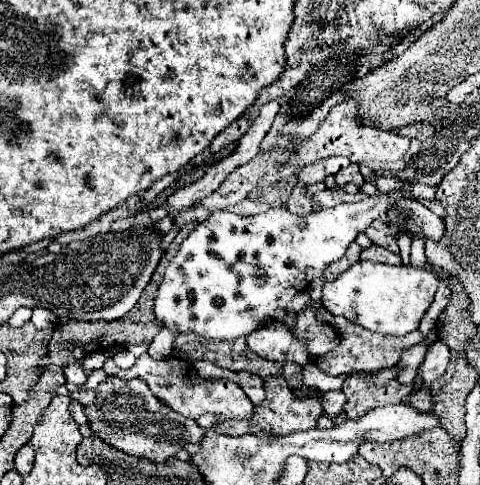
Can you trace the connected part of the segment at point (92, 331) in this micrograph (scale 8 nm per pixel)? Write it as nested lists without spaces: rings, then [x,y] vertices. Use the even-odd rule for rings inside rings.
[[[186,223],[180,233],[174,237],[174,241],[170,243],[170,247],[166,249],[164,257],[160,259],[160,265],[156,267],[156,273],[152,275],[152,281],[148,283],[148,289],[144,289],[140,301],[132,307],[132,313],[126,313],[122,319],[116,319],[116,321],[96,321],[96,323],[86,323],[86,321],[72,321],[72,363],[78,363],[82,361],[86,355],[90,353],[106,353],[108,349],[114,349],[114,347],[132,347],[132,345],[144,345],[148,347],[154,339],[154,335],[160,331],[160,321],[156,319],[154,315],[154,297],[156,297],[156,291],[158,291],[158,285],[162,281],[162,275],[164,275],[164,269],[168,267],[168,263],[172,261],[172,257],[176,255],[180,243],[188,237],[188,233],[196,227],[198,223]]]

